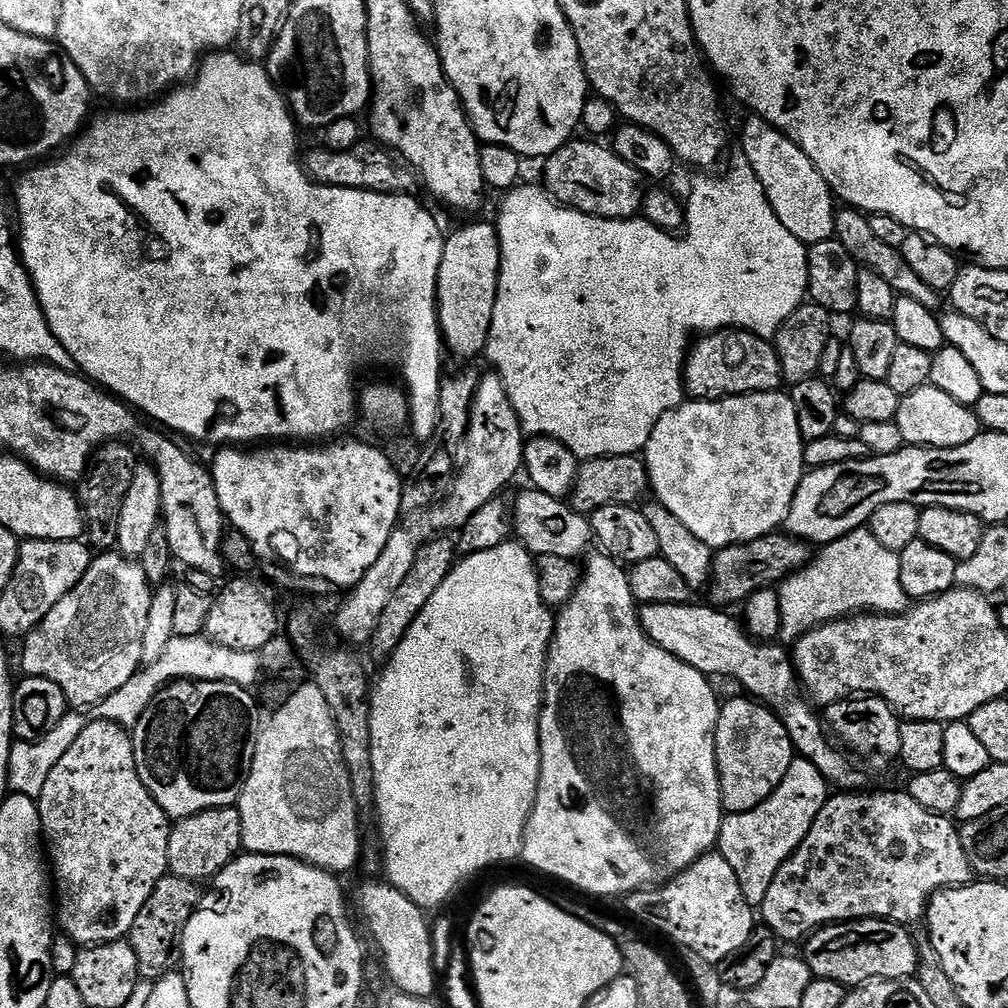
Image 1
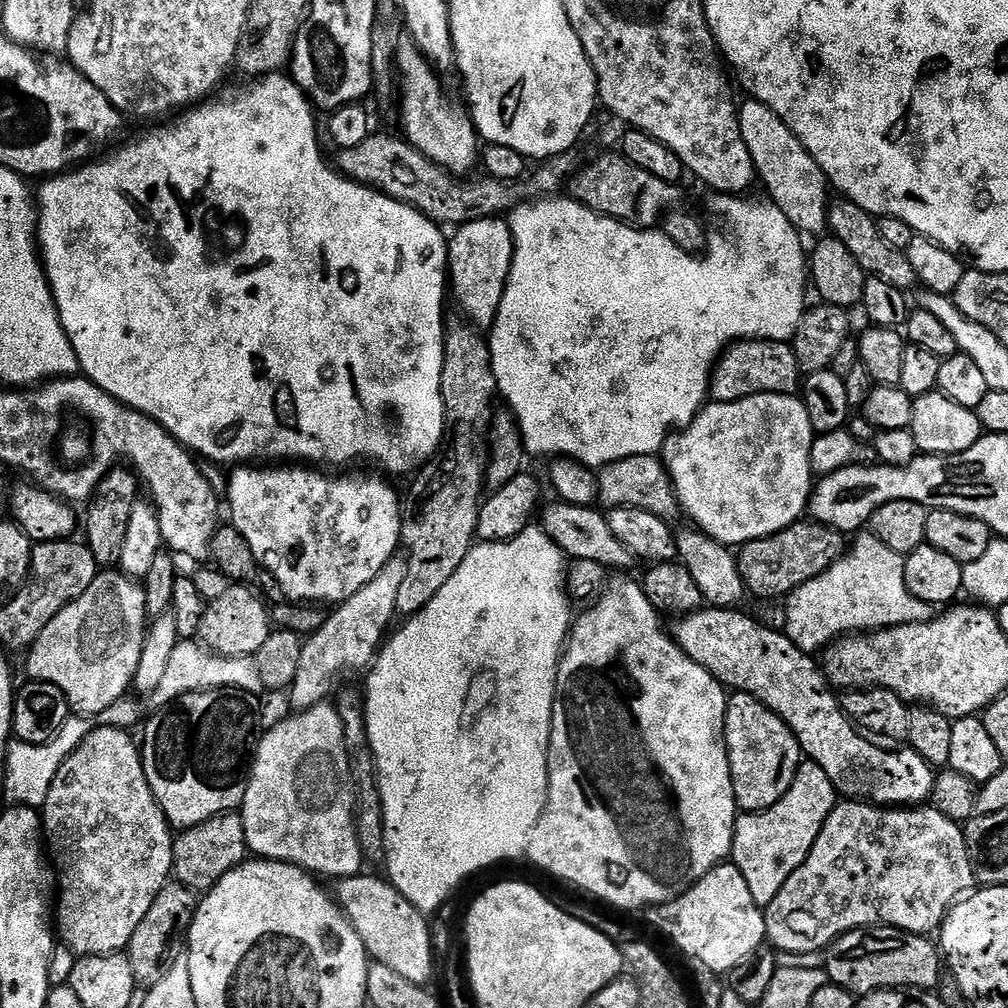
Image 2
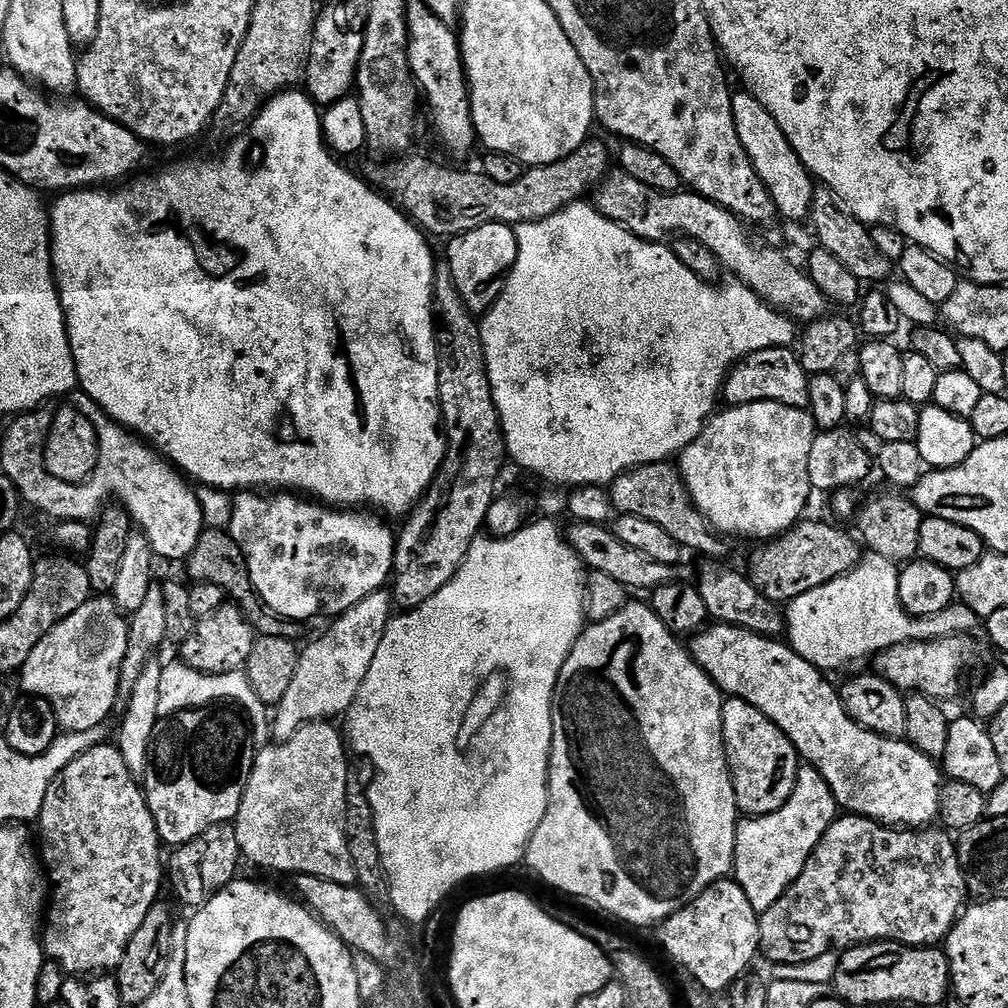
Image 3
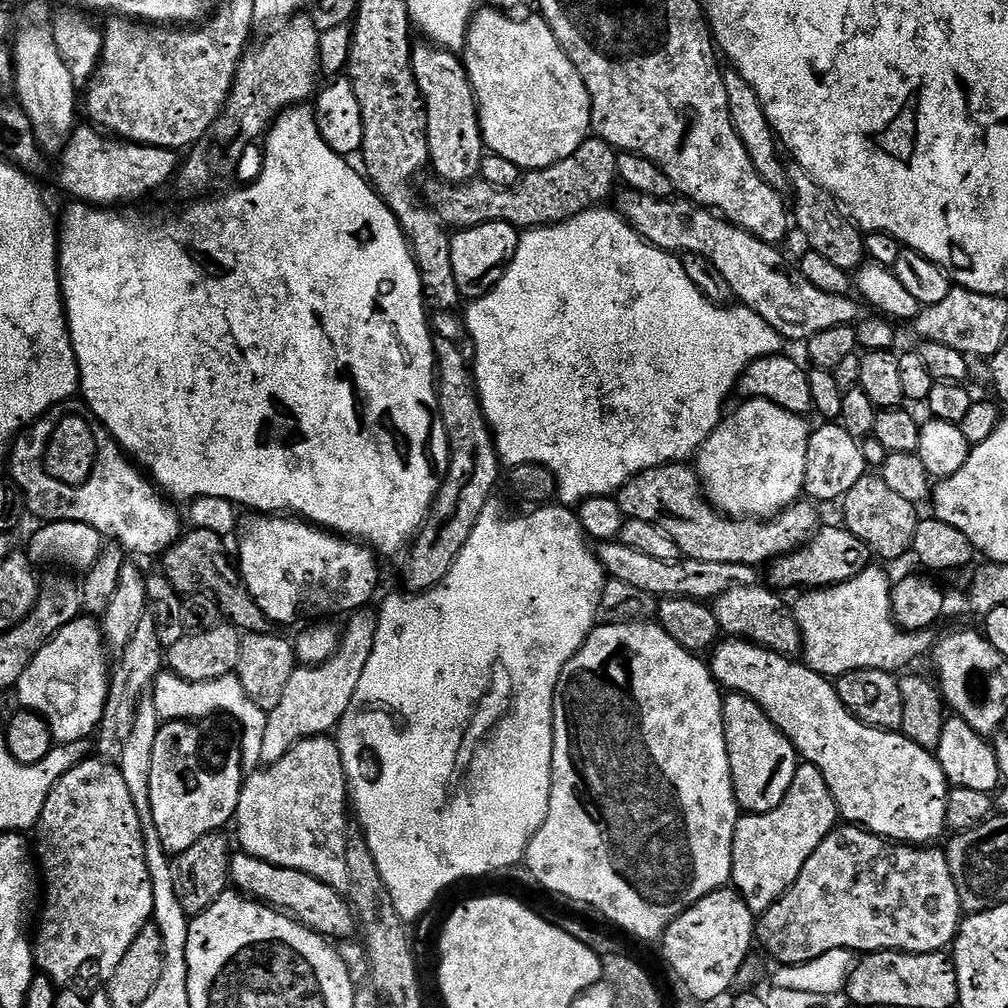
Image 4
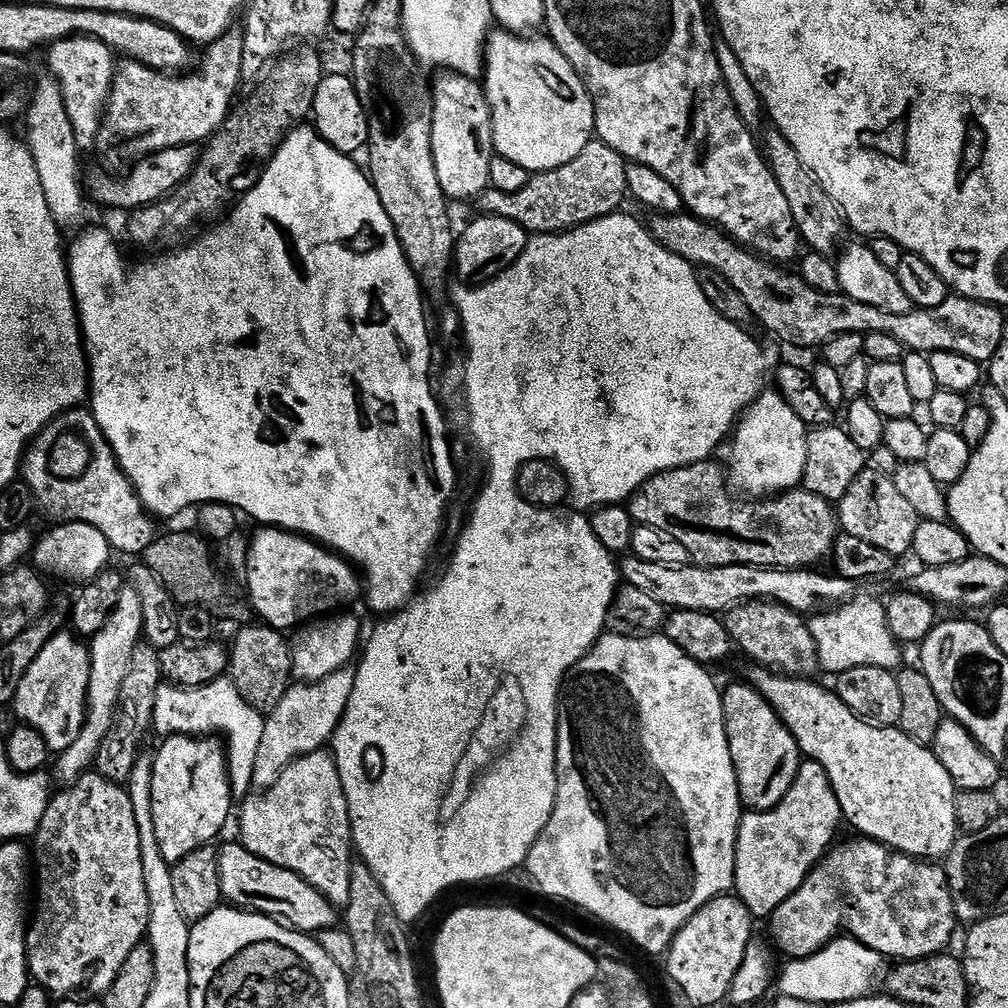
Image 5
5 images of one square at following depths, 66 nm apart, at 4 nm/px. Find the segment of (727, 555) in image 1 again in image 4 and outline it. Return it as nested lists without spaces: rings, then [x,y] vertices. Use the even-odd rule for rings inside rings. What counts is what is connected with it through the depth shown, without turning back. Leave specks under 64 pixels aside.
[[[847,526],[840,528],[821,527],[820,531],[808,543],[802,545],[797,552],[785,556],[777,556],[767,565],[767,583],[773,589],[804,588],[800,590],[823,590],[833,588],[836,584],[850,582],[850,578],[858,578],[867,568],[873,567],[874,557],[870,546],[862,542],[862,538],[854,535]]]

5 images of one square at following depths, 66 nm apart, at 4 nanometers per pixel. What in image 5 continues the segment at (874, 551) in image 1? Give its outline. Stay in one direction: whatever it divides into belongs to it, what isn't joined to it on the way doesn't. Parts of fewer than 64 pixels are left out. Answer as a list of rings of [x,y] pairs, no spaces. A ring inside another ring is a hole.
[[[853,598],[831,610],[817,612],[808,620],[808,629],[810,634],[814,634],[814,646],[823,671],[839,674],[858,666],[878,666],[889,670],[901,667],[902,648],[890,634],[884,604],[860,599]]]

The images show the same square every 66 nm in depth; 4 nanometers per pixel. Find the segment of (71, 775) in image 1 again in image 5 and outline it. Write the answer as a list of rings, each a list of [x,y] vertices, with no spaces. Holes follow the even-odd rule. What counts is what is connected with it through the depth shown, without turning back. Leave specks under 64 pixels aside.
[[[89,770],[76,781],[75,784],[65,787],[65,792],[53,795],[48,801],[46,814],[39,816],[39,826],[34,837],[36,852],[34,848],[34,876],[40,879],[40,900],[44,905],[35,909],[30,923],[26,928],[26,939],[28,941],[28,974],[37,985],[44,988],[49,994],[56,998],[68,998],[79,988],[88,984],[92,976],[92,984],[100,990],[107,989],[120,972],[123,963],[126,962],[133,950],[145,939],[148,931],[149,916],[151,914],[150,902],[148,901],[146,880],[143,878],[142,851],[139,846],[138,825],[134,818],[134,806],[131,798],[121,785],[110,782],[106,777],[95,770]]]

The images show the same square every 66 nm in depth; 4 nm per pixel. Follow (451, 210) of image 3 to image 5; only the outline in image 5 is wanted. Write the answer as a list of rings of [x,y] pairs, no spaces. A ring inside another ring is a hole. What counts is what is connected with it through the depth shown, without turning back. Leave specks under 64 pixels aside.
[[[593,138],[566,166],[558,166],[549,172],[537,172],[529,175],[526,186],[514,194],[500,192],[489,187],[478,197],[479,211],[486,216],[510,218],[510,222],[518,222],[524,231],[538,236],[554,236],[569,232],[583,224],[600,220],[614,212],[621,211],[620,203],[628,196],[626,186],[626,170],[628,164],[613,148]]]

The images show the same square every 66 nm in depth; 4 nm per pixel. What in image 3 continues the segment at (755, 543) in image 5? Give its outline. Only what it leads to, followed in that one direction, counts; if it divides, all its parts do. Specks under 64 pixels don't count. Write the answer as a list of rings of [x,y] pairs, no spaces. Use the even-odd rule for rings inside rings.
[[[675,463],[639,464],[637,468],[629,468],[611,483],[610,497],[613,509],[619,515],[646,518],[646,522],[654,522],[657,526],[662,526],[662,530],[666,530],[666,534],[670,534],[670,538],[674,538],[674,542],[678,542],[681,549],[688,551],[689,548],[692,552],[701,552],[702,555],[708,556],[704,558],[720,558],[716,556],[720,556],[724,552],[723,542],[725,543],[725,541],[717,535],[708,519],[692,504],[692,500],[688,496],[688,489],[684,486],[684,479],[680,477],[679,467]]]

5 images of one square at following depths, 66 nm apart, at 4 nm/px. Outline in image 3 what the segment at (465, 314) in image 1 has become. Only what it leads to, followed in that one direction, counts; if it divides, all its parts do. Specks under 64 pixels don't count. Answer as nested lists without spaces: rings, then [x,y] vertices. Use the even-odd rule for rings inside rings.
[[[487,224],[478,226],[478,230],[470,230],[461,236],[453,236],[447,241],[448,260],[446,266],[452,271],[452,281],[456,287],[456,293],[462,298],[465,308],[472,314],[483,314],[492,307],[502,294],[504,282],[508,279],[508,273],[511,272],[516,255],[518,254],[518,242],[516,241],[516,228],[510,224]]]

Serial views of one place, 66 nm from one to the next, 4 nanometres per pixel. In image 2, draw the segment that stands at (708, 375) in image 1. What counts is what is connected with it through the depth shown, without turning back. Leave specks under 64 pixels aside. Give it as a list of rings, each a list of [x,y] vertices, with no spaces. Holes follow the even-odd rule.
[[[766,340],[733,342],[720,353],[720,359],[716,361],[710,373],[710,396],[716,402],[741,400],[763,392],[792,394],[797,388],[796,355],[784,342],[772,343]]]

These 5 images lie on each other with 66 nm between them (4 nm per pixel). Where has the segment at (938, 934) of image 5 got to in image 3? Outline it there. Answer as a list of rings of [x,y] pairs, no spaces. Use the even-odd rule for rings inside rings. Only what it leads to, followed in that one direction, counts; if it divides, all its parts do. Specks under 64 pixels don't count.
[[[837,815],[831,826],[826,830],[824,837],[818,842],[816,849],[810,854],[802,874],[786,890],[786,894],[782,894],[782,898],[778,898],[778,902],[774,902],[774,906],[770,906],[770,910],[766,910],[760,916],[760,952],[762,956],[772,960],[773,965],[801,964],[802,962],[810,962],[814,958],[836,949],[847,950],[853,944],[870,944],[874,940],[893,940],[899,944],[909,944],[915,948],[936,946],[947,941],[948,932],[955,926],[956,918],[966,904],[966,899],[964,900],[964,896],[966,897],[966,877],[964,868],[960,865],[957,841],[953,837],[951,840],[948,837],[951,835],[947,831],[937,828],[936,826],[901,828],[879,824],[876,820],[871,820],[865,816]]]

